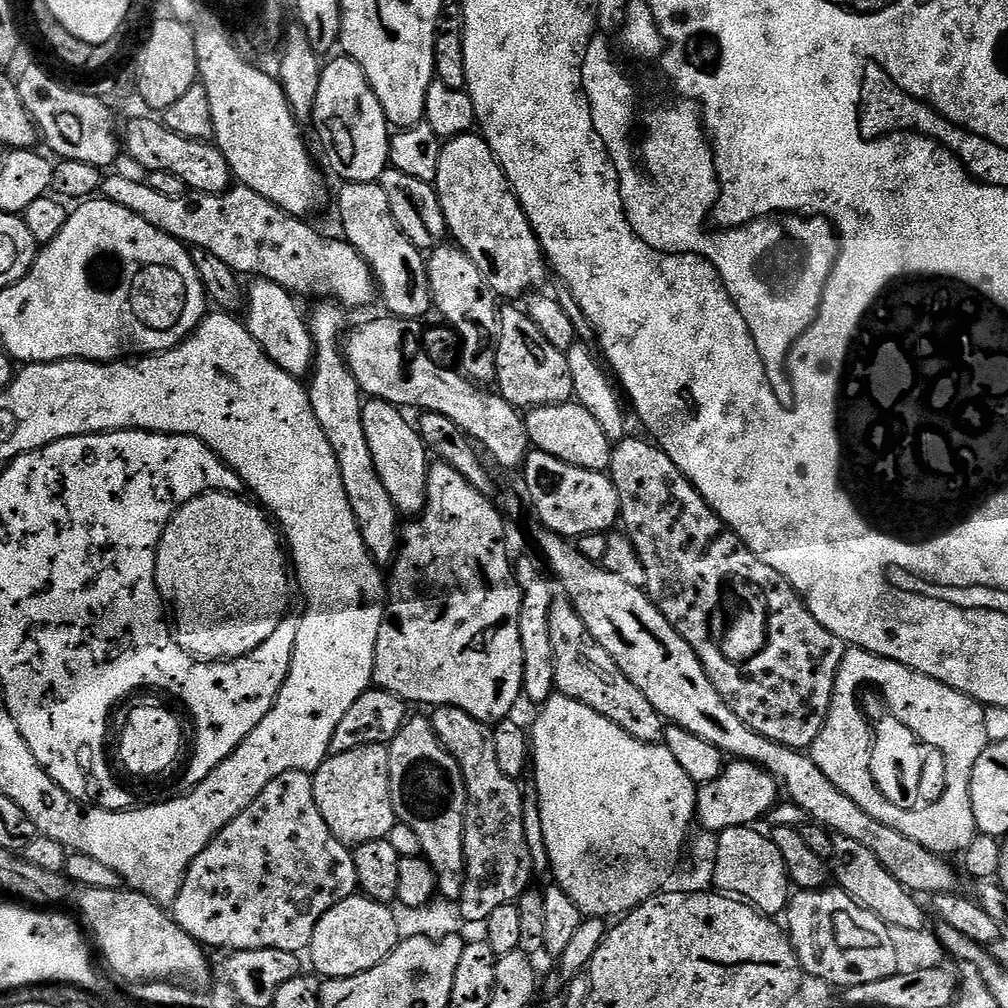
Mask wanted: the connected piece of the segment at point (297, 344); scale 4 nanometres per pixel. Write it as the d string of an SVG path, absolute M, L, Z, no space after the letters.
M259 278L251 281L252 289L246 292L246 327L248 333L258 342L258 346L278 367L286 370L286 374L304 378L312 371L312 363L316 361L316 347L312 341L312 330L303 312L296 303L297 297L269 280Z

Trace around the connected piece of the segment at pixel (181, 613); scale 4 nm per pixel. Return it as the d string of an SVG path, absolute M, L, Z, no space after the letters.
M204 492L182 505L162 534L160 545L156 547L156 585L160 599L170 613L170 624L178 646L198 660L242 658L252 650L258 650L258 646L278 630L278 622L289 615L290 564L281 537L273 521L267 518L251 499L244 496Z

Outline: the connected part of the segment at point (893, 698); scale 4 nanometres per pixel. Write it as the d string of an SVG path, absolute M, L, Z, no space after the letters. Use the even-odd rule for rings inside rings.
M849 647L845 651L834 682L830 714L822 726L822 734L818 734L818 738L812 743L810 755L812 761L818 766L818 770L822 770L822 774L826 774L826 778L830 778L830 782L834 782L834 786L838 786L838 790L842 790L842 794L846 794L846 798L850 798L850 802L854 802L854 806L866 810L866 814L870 814L870 818L874 818L877 822L882 822L882 826L890 826L890 830L898 830L903 836L918 842L931 852L962 854L978 834L974 822L974 810L970 802L970 778L974 774L974 762L978 762L978 758L982 758L984 749L990 743L986 734L984 710L985 705L978 703L977 700L971 700L966 694L962 694L926 674L918 674L898 662L887 660L873 652ZM863 684L873 684L884 695L884 700L888 703L887 711L896 716L898 722L910 726L910 730L914 730L914 734L919 738L921 744L929 749L937 748L944 755L944 768L948 771L948 789L929 808L927 806L899 808L894 806L894 802L890 802L884 797L882 790L878 790L878 786L874 782L874 774L870 770L874 732L870 727L870 720L868 724L867 718L860 713L860 708L856 705L856 691Z

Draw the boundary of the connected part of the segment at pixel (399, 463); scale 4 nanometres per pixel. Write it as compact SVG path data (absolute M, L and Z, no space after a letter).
M368 398L364 400L362 410L362 430L366 430L366 442L378 469L378 478L382 478L382 486L386 486L390 498L394 498L397 512L404 518L416 518L424 511L428 497L430 453L422 442L417 425L404 416L407 415L395 404Z

